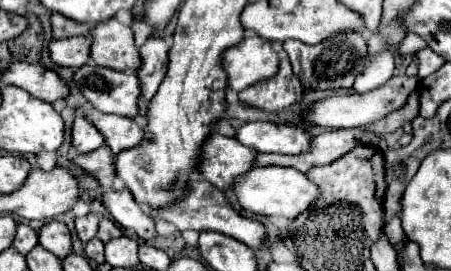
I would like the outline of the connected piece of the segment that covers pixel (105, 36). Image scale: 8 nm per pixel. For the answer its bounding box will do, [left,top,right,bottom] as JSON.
[91,20,141,70]

